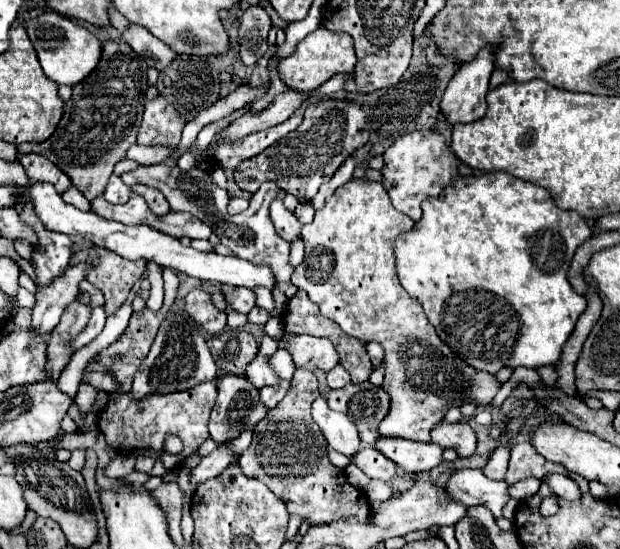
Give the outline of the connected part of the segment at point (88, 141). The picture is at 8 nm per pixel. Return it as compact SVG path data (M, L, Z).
M107 42L97 68L77 86L73 86L73 98L65 104L65 114L51 138L39 144L19 144L17 154L41 154L59 166L71 180L71 184L91 202L103 196L109 176L125 152L137 142L141 126L143 106L147 90L147 64L141 56L133 54L133 48L125 42Z

